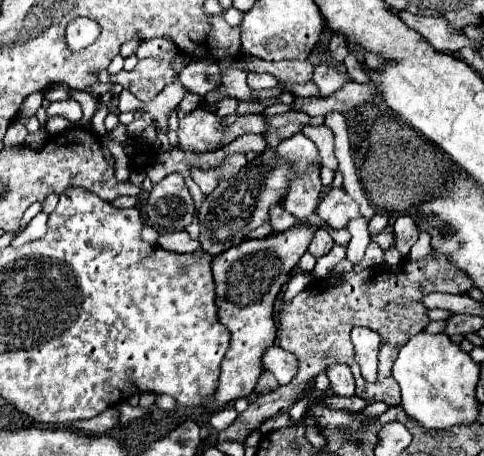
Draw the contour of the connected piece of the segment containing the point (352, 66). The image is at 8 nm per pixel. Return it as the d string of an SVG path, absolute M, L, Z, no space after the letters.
M349 53L344 59L344 65L346 67L348 75L352 78L351 80L358 83L370 82L369 76L362 69L361 65L356 60L354 53Z

